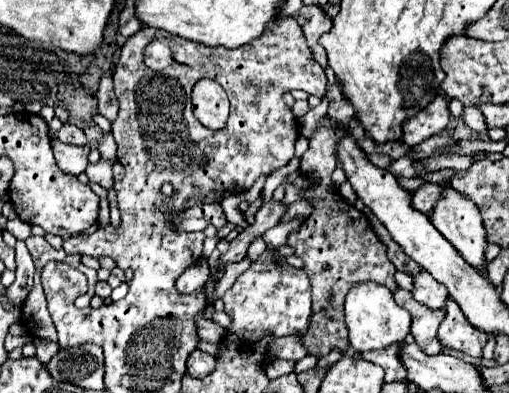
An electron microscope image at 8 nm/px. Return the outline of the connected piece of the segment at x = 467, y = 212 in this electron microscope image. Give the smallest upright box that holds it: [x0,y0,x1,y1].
[429,184,489,276]

